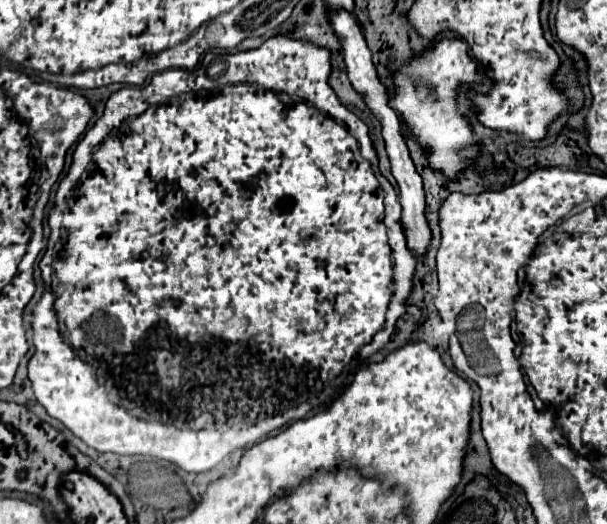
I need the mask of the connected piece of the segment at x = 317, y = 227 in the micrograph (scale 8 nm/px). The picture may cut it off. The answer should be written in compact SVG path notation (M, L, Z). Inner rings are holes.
M274 35L274 37L266 39L260 47L256 47L256 49L248 49L248 51L236 51L236 53L216 53L216 51L208 51L208 53L204 55L202 63L200 63L198 67L194 67L192 71L188 71L188 69L186 69L186 71L184 71L184 69L170 69L170 71L164 71L164 73L154 75L152 81L150 81L146 87L124 87L124 89L112 93L112 95L108 97L108 101L106 101L106 107L104 107L102 117L98 117L98 121L94 123L94 127L86 131L86 135L82 137L82 141L78 141L78 145L76 145L76 149L74 149L74 155L72 155L72 165L70 165L68 173L58 181L58 189L56 189L56 197L54 197L53 203L54 207L50 209L47 216L47 222L51 232L47 240L47 248L38 263L46 288L42 298L36 303L36 307L34 307L34 311L32 311L32 331L34 331L34 335L32 335L32 343L34 343L34 355L32 355L30 361L28 361L28 379L30 379L30 383L32 383L32 391L34 391L36 401L48 411L48 415L54 417L54 419L58 419L58 421L62 421L62 423L64 423L76 437L80 437L86 445L90 445L90 447L94 447L96 451L102 451L102 453L116 453L116 455L146 455L146 457L154 457L154 459L164 459L164 461L170 461L170 463L178 465L180 469L184 469L184 471L188 471L188 473L210 471L210 469L214 469L224 457L232 455L236 449L246 449L248 445L254 445L254 443L260 441L264 435L268 435L268 433L272 433L272 431L278 431L280 427L284 427L286 423L292 423L294 419L304 419L314 407L322 407L324 403L328 403L330 399L334 399L334 397L338 395L340 389L334 389L334 385L330 385L330 383L342 373L342 369L344 369L356 355L366 361L368 357L376 355L376 353L390 341L390 335L392 335L392 331L394 331L394 323L396 323L398 317L404 313L406 299L410 297L410 293L412 293L412 289L414 289L416 257L412 255L412 251L410 251L408 245L406 245L406 233L404 233L402 223L400 223L402 207L400 207L400 201L398 201L398 195L396 195L394 187L392 187L390 181L388 181L386 177L382 177L382 173L380 173L378 155L376 155L374 143L372 143L372 139L370 139L370 135L368 135L368 127L366 127L366 123L364 123L362 119L358 119L352 111L348 111L348 109L340 103L336 91L328 85L328 77L330 77L330 73L332 73L332 63L330 63L330 59L332 59L332 51L330 51L330 49L320 47L320 45L314 45L314 43L310 43L310 41L290 39L290 37L286 37L286 35ZM58 323L60 323L60 331L62 331L64 339L70 341L70 345L80 353L80 357L78 357L78 355L64 343L64 339L62 339L62 335L60 335L60 331L58 331Z

